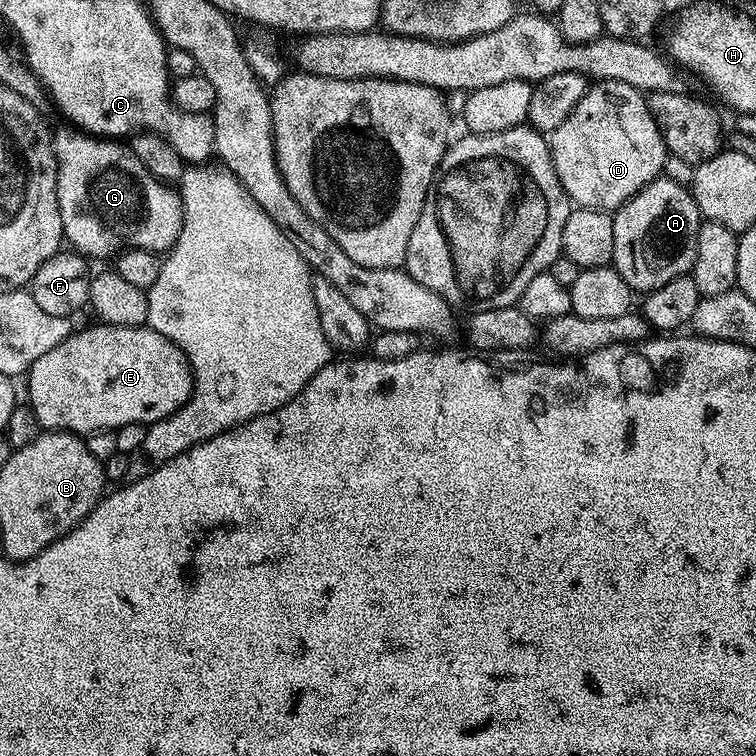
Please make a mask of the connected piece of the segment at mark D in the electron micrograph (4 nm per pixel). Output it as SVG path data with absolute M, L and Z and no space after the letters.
M602 80L593 83L589 87L588 93L582 98L582 102L578 102L578 106L574 106L570 118L566 118L566 122L562 122L562 126L558 126L558 130L551 132L550 147L552 149L554 170L558 170L558 178L562 182L562 186L573 205L581 208L603 208L605 210L621 208L630 197L637 196L651 180L657 179L663 173L664 163L670 154L668 146L664 143L660 133L660 128L656 124L656 119L650 114L645 93L639 92L634 86L626 86L626 82L618 82L617 80Z

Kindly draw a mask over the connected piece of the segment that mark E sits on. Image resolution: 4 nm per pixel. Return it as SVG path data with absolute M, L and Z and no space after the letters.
M96 322L91 326L81 327L69 334L62 342L58 342L58 346L54 346L54 350L42 354L42 358L38 358L38 362L34 362L32 367L28 369L26 379L28 379L28 400L26 400L26 404L38 418L41 429L59 430L73 434L91 434L115 430L127 424L156 424L159 420L164 420L170 414L177 412L192 396L192 367L188 365L188 359L184 357L178 346L174 346L174 342L170 342L170 338L158 334L153 328L147 326L142 328L127 328L126 326L113 328L103 322Z

